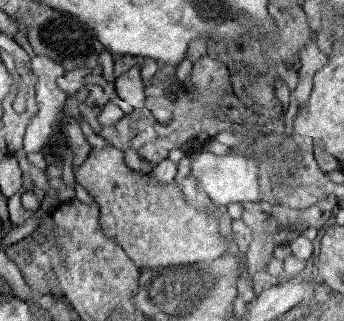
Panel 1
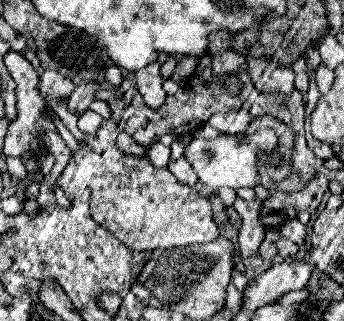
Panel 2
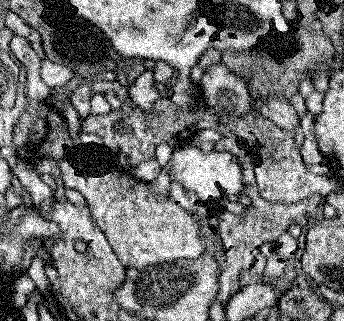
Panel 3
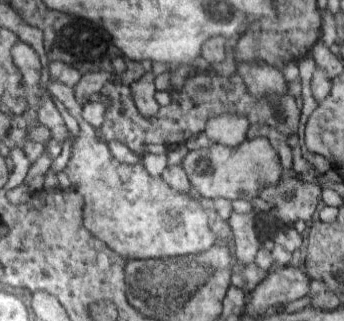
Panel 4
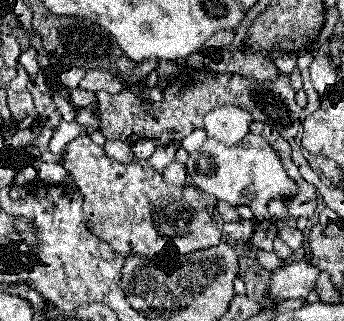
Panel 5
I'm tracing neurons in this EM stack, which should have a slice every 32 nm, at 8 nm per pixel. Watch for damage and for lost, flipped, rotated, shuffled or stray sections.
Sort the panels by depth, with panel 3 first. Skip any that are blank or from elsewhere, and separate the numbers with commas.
3, 1, 2, 4, 5

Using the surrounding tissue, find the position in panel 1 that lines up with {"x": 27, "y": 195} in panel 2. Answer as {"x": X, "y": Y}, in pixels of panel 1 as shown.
{"x": 47, "y": 190}

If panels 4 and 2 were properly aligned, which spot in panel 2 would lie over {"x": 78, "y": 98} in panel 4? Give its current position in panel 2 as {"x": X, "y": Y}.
{"x": 72, "y": 108}

